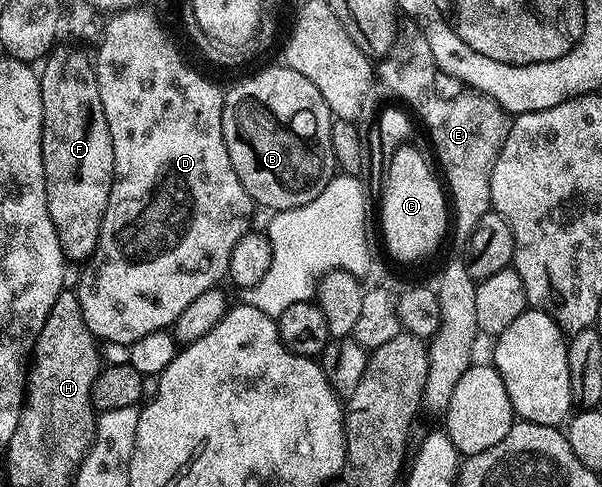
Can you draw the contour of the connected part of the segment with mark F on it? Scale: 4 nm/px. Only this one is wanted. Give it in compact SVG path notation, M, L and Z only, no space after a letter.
M62 42L45 57L42 66L42 157L49 217L52 218L63 256L72 262L84 262L98 244L104 210L107 209L114 185L112 134L108 134L108 122L104 118L104 106L100 102L91 53L86 53L74 44Z

